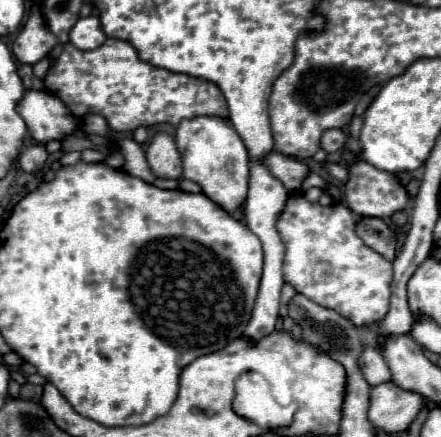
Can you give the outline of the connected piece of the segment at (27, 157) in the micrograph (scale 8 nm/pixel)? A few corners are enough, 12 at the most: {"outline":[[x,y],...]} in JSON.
{"outline":[[43,145],[25,147],[19,165],[25,173],[37,173],[47,161]]}

